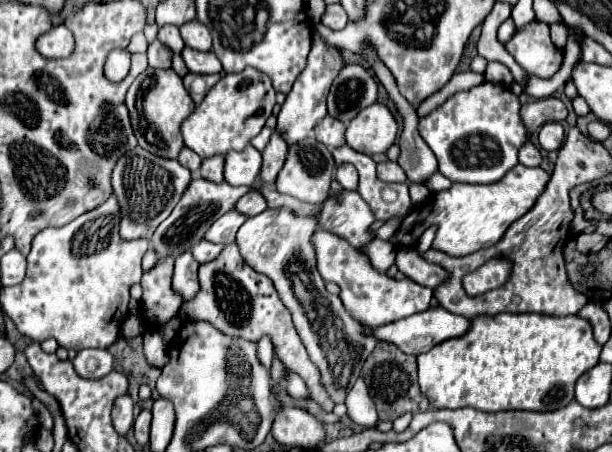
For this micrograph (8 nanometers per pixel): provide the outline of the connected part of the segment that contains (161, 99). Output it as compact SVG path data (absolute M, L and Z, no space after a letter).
M147 69L145 73L139 75L139 87L143 89L143 101L141 101L141 109L143 109L143 117L147 121L145 123L135 123L135 89L133 85L127 91L127 109L129 109L129 117L131 117L131 125L135 131L135 137L139 141L139 145L159 157L165 159L177 159L179 151L183 149L183 139L181 139L181 123L191 115L191 111L195 109L195 103L191 101L189 93L183 87L181 77L173 71L173 69Z

